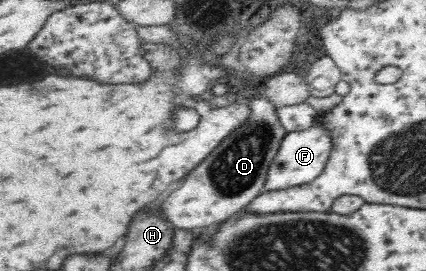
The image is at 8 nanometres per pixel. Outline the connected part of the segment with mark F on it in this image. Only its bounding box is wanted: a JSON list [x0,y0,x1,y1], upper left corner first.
[263,121,332,193]

